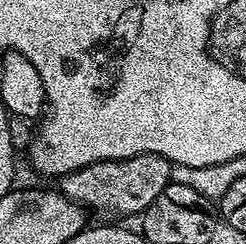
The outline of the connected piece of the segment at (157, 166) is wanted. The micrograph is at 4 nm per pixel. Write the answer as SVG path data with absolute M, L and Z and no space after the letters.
M144 153L131 159L111 159L91 163L87 167L79 167L75 171L65 174L59 181L59 192L68 201L84 207L86 210L110 209L113 213L122 213L129 217L144 213L159 191L163 191L171 183L172 164L154 153Z

